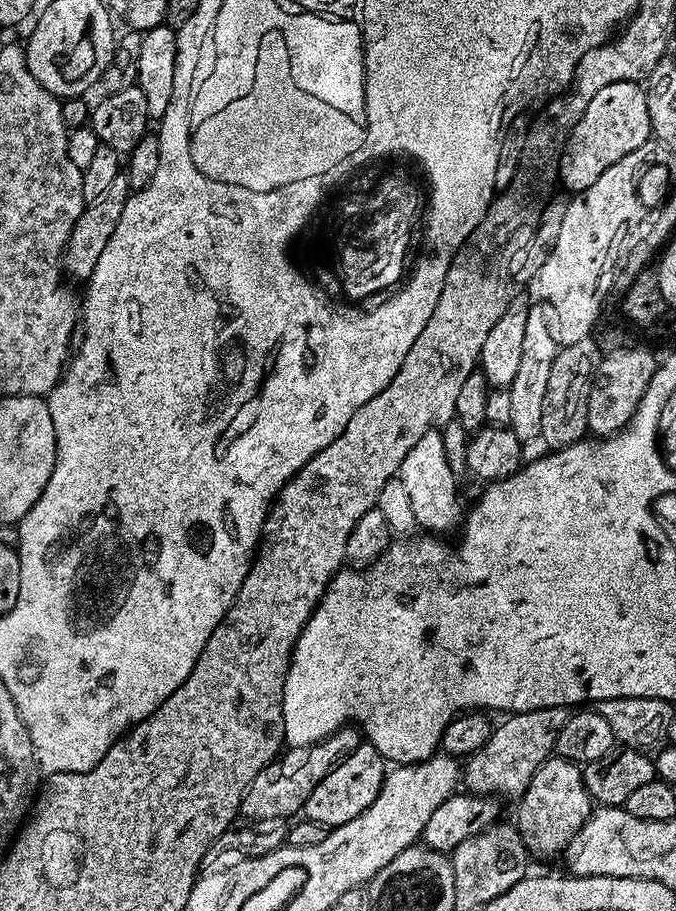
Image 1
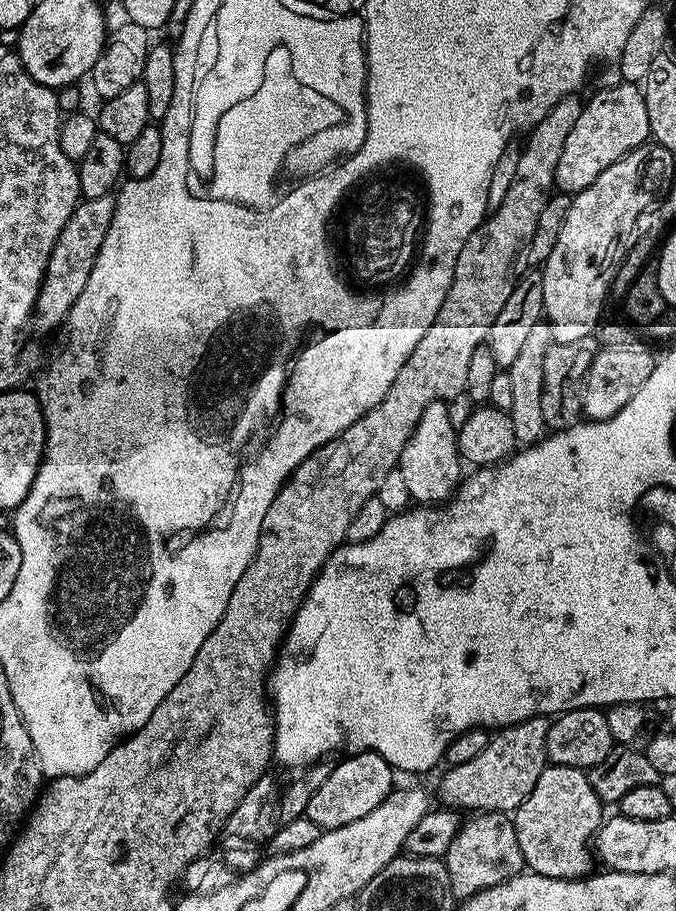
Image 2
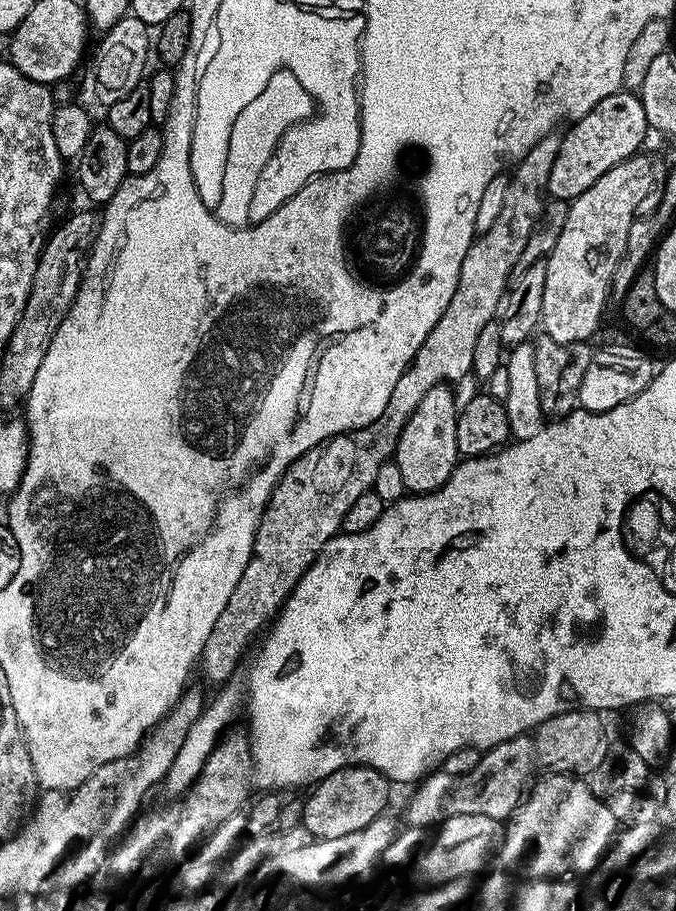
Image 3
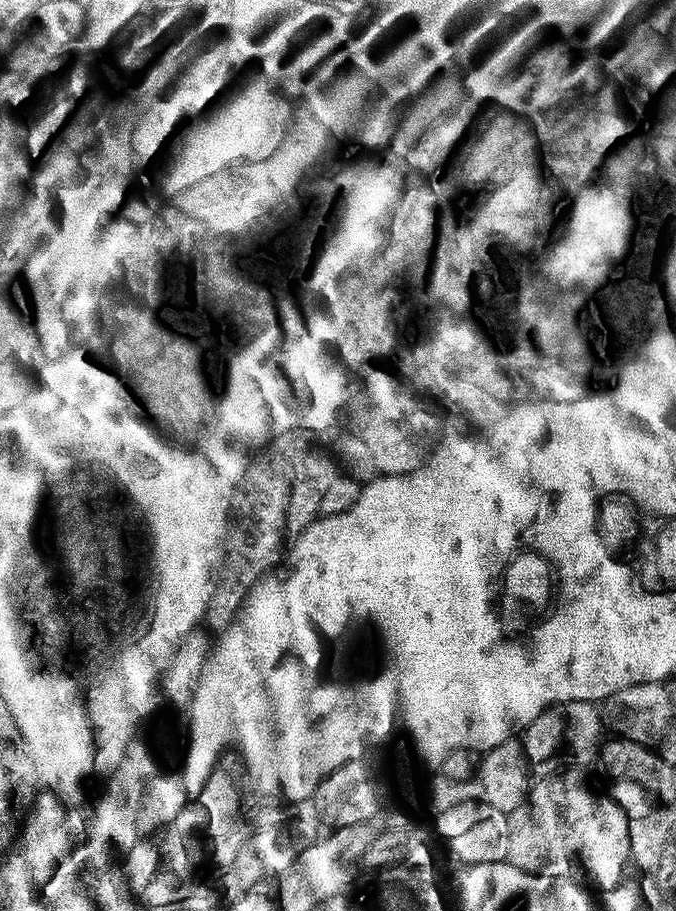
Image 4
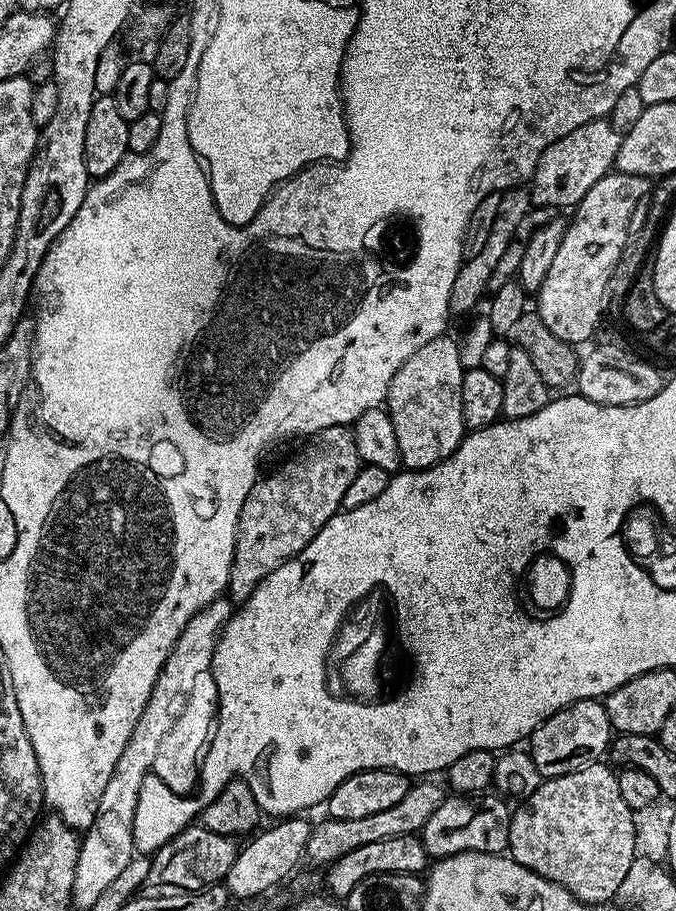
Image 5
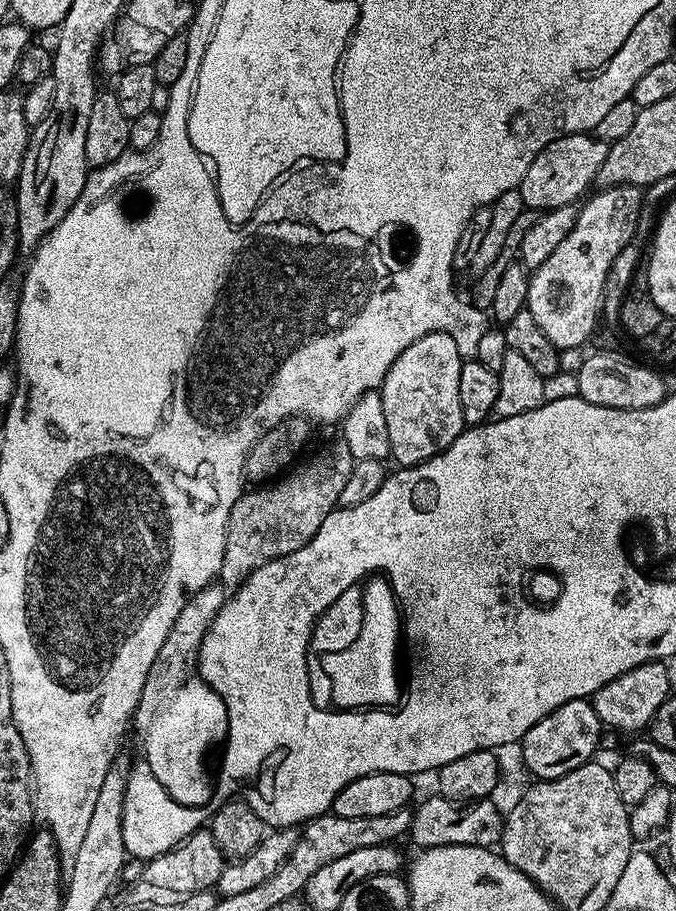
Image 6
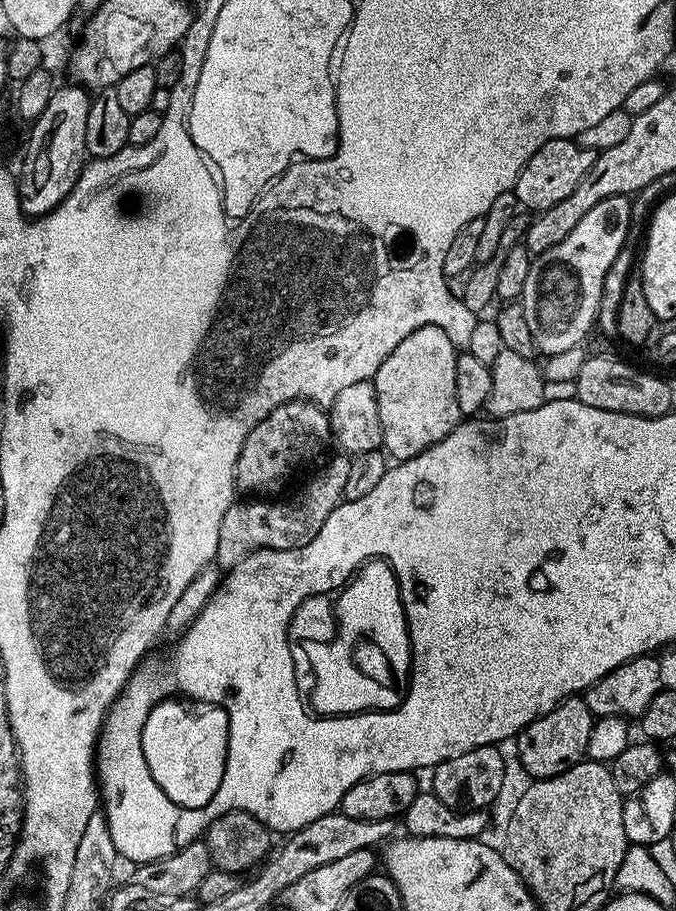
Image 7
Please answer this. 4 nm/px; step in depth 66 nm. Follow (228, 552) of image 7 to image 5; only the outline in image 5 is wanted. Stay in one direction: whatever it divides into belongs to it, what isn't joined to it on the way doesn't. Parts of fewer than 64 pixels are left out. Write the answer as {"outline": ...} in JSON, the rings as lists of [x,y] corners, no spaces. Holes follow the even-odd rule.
{"outline":[[[340,425],[311,433],[310,439],[313,441],[302,447],[288,463],[270,476],[257,479],[243,500],[235,522],[234,554],[228,573],[229,593],[235,588],[245,588],[248,593],[252,592],[265,573],[281,561],[300,553],[315,538],[318,530],[327,525],[330,517],[341,509],[343,496],[362,467],[353,435],[345,425]]]}

